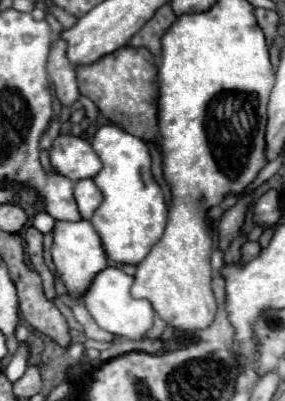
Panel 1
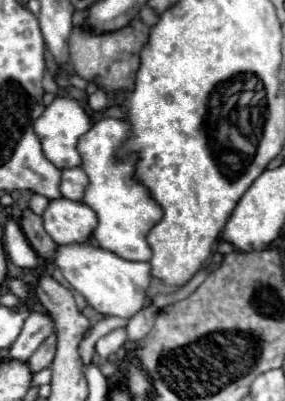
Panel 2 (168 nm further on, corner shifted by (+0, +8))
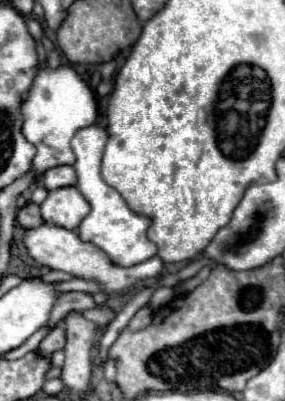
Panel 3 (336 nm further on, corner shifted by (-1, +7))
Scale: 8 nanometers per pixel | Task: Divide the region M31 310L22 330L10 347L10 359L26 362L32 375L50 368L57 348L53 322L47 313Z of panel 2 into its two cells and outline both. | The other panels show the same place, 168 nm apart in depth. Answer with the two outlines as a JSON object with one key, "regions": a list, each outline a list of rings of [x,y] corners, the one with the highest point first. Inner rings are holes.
{"regions":[[[[33,309],[30,316],[25,319],[19,336],[10,347],[10,359],[27,363],[41,342],[54,333],[50,316],[43,311],[40,313],[37,314]]],[[[56,333],[51,334],[48,338],[45,338],[43,342],[29,358],[27,365],[30,368],[32,375],[36,374],[43,368],[50,368],[53,359],[55,359],[55,353],[57,348]]]]}

